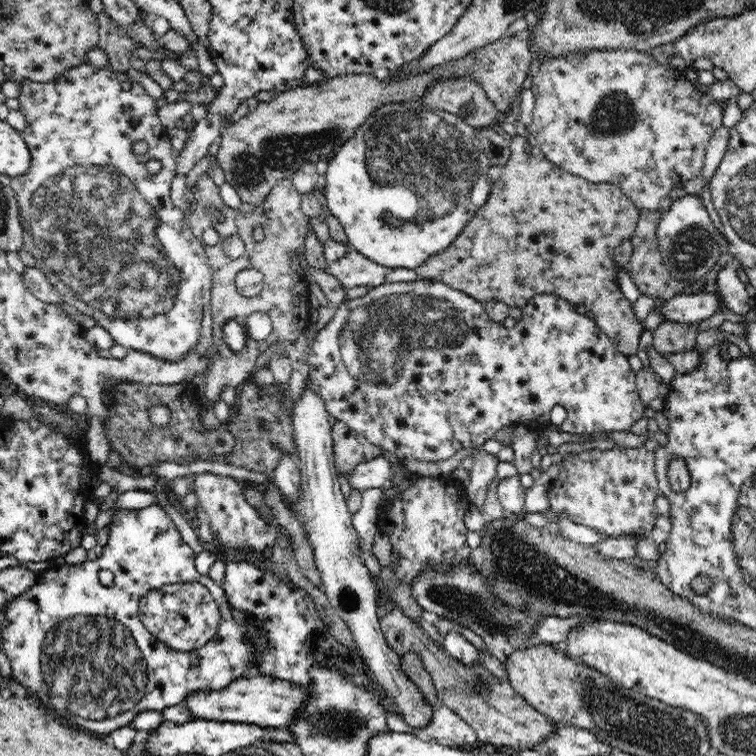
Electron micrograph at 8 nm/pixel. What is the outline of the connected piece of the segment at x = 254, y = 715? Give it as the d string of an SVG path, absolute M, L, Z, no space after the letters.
M261 675L236 678L222 690L194 692L184 702L196 719L248 723L260 727L286 729L290 722L298 716L298 712L304 710L306 700L308 700L308 691L304 686L270 675Z

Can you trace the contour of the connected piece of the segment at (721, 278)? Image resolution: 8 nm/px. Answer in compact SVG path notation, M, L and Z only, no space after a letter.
M734 266L722 267L717 274L715 284L719 288L720 295L725 300L726 308L733 310L736 314L746 315L750 310L748 305L748 292L744 282L740 280Z

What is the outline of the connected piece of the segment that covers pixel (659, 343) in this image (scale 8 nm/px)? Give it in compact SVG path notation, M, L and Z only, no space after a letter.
M664 321L652 332L652 346L659 354L692 351L698 333L698 323Z

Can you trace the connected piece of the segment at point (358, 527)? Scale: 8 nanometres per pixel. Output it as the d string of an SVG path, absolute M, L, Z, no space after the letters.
M371 488L363 491L362 506L351 517L353 528L360 536L364 565L366 565L373 578L380 577L380 579L382 578L382 569L371 550L375 533L379 531L379 522L382 514L380 502L382 497L383 490L381 489Z

